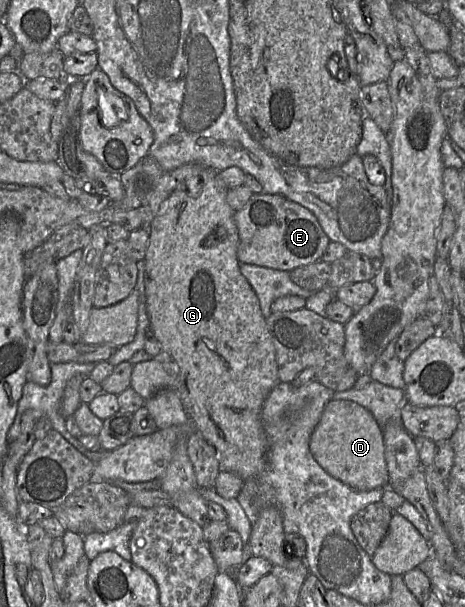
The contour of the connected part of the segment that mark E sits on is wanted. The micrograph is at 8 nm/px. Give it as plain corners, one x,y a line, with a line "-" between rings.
254,194
242,209
235,211
234,219
239,232
240,263
289,272
320,260
330,242
310,210
278,194

